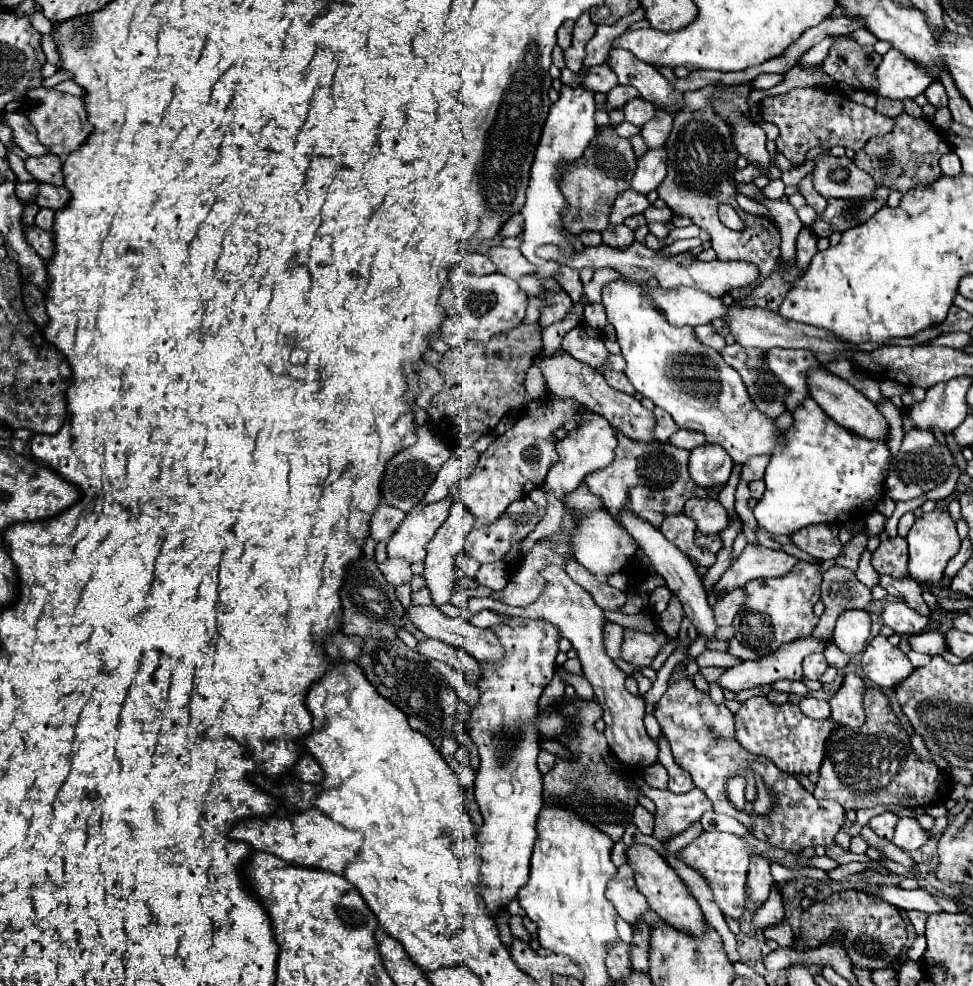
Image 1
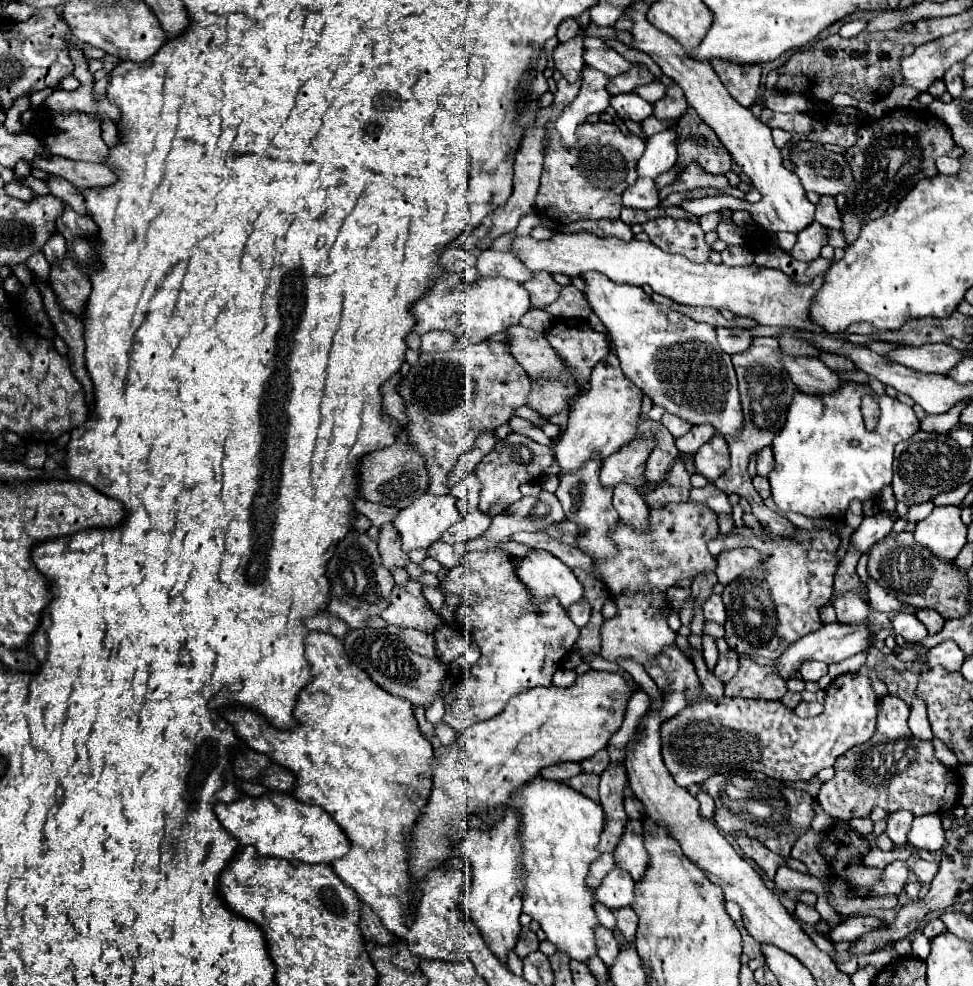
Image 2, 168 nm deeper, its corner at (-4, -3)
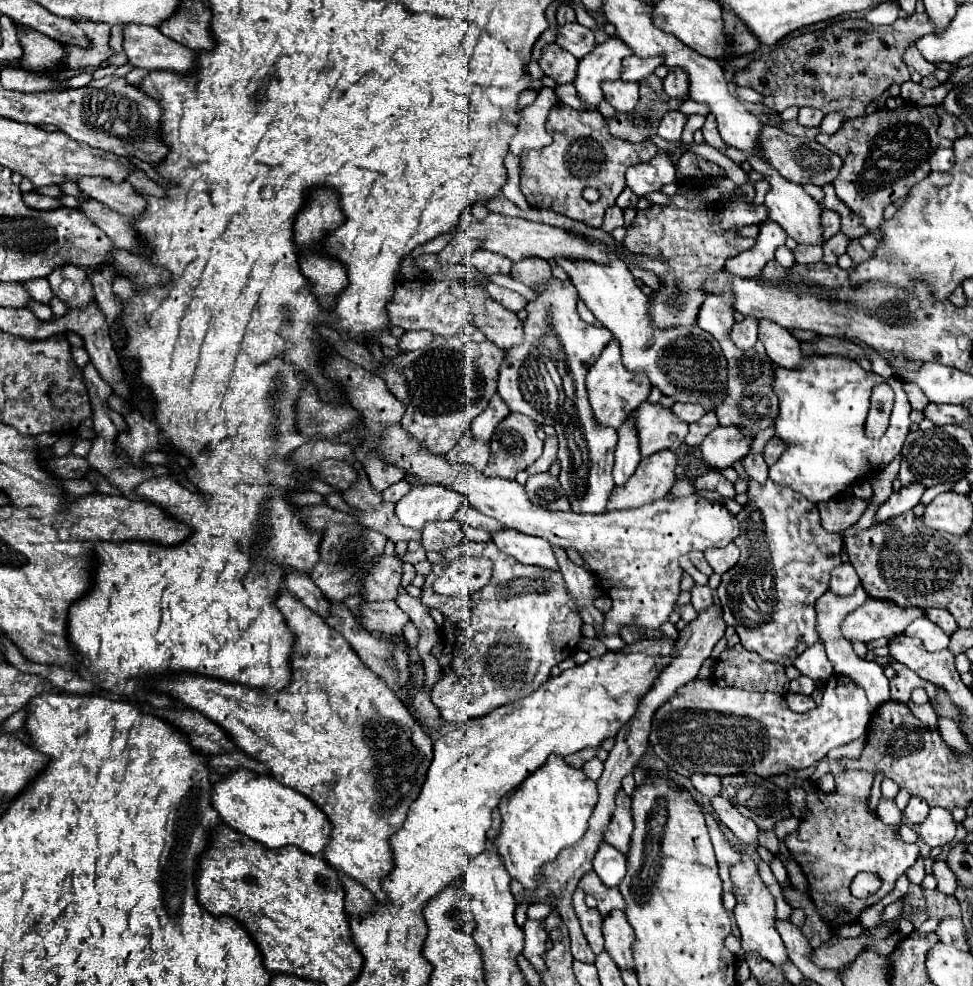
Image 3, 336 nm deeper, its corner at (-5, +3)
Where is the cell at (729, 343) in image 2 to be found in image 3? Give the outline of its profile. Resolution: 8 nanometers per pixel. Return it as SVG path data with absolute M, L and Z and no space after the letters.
M753 318L735 322L731 328L731 340L739 350L751 350L757 342L757 322Z

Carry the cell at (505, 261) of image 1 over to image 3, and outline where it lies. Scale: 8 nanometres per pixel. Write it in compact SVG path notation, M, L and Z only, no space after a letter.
M477 250L471 260L473 268L485 274L511 274L513 262L501 254L493 254L487 250Z

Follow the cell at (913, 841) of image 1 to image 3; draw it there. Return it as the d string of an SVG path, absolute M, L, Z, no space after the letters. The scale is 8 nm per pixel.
M931 808L925 822L919 824L917 832L927 846L945 846L955 838L955 820L945 808Z

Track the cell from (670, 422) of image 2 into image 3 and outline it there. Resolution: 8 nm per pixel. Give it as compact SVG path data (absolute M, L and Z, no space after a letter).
M675 404L671 410L679 420L683 420L687 424L697 422L705 414L705 410L701 406L695 406L695 404Z

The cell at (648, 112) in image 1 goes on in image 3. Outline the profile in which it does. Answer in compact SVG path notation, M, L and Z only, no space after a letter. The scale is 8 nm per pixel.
M603 82L603 96L617 112L633 112L639 102L639 86L633 82Z

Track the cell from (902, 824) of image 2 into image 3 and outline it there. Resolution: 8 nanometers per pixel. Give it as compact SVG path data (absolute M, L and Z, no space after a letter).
M911 798L909 804L907 804L907 808L903 810L903 822L905 822L907 826L915 828L919 822L925 820L927 812L929 812L929 806L927 806L925 800L921 800L921 798Z

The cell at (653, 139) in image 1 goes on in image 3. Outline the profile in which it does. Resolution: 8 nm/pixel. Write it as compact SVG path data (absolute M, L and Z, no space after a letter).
M671 70L665 78L663 78L663 88L665 94L669 98L685 98L687 96L687 88L689 88L689 80L687 74L683 70Z

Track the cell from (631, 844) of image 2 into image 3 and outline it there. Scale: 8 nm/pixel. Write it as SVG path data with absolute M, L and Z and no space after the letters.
M619 790L617 808L613 812L611 824L605 830L605 842L617 848L621 854L629 854L629 840L633 834L633 816L631 816L631 798Z

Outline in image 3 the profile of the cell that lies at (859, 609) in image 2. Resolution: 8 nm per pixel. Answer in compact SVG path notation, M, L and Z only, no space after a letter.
M843 564L839 568L833 570L831 574L831 582L829 582L829 590L837 596L849 596L853 594L853 590L859 586L859 578L857 572L853 570L851 564Z

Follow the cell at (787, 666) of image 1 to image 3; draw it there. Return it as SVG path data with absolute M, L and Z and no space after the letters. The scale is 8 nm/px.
M867 598L867 602L855 608L845 620L841 622L841 634L849 642L873 642L879 638L891 638L901 634L915 618L923 616L925 612L919 608L899 608L885 600Z

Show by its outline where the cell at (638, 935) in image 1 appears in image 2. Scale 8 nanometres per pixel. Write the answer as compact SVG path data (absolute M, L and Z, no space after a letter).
M630 906L616 908L616 910L612 910L612 914L616 916L618 934L616 934L616 930L614 930L614 936L616 936L618 944L634 942L634 934L636 934L636 926L638 926L638 916L632 912L632 908L630 908Z

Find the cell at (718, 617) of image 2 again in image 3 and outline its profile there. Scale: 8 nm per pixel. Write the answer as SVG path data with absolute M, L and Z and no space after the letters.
M693 586L693 590L691 590L691 604L695 606L695 610L697 612L701 612L701 610L707 610L709 606L713 606L713 592L711 592L711 588L709 586Z

